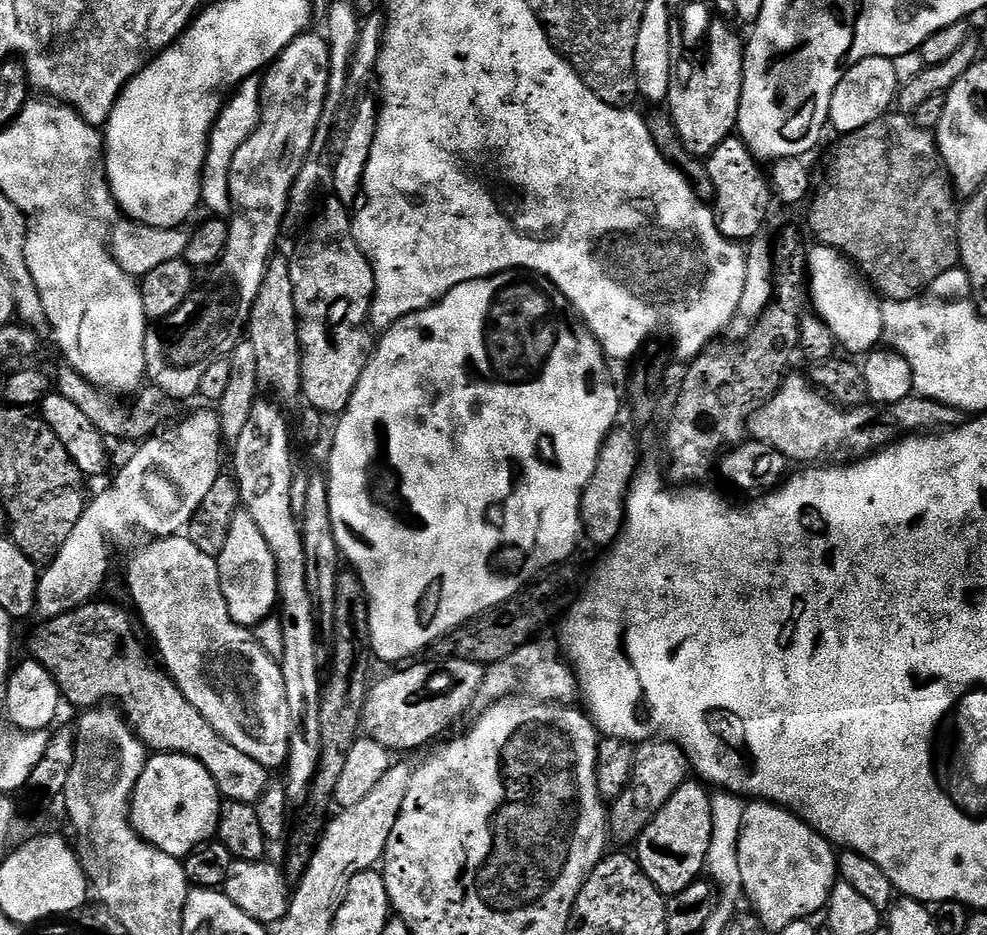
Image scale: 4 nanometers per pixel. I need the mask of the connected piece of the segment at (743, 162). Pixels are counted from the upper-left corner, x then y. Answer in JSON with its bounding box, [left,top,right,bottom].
[706,134,774,242]

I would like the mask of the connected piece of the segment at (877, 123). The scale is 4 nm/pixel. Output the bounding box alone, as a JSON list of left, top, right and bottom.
[808,114,960,301]

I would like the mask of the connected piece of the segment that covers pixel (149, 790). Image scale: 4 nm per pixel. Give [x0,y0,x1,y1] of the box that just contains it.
[132,754,222,858]

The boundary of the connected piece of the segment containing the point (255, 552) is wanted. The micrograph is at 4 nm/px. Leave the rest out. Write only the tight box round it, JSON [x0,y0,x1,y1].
[218,510,278,629]

